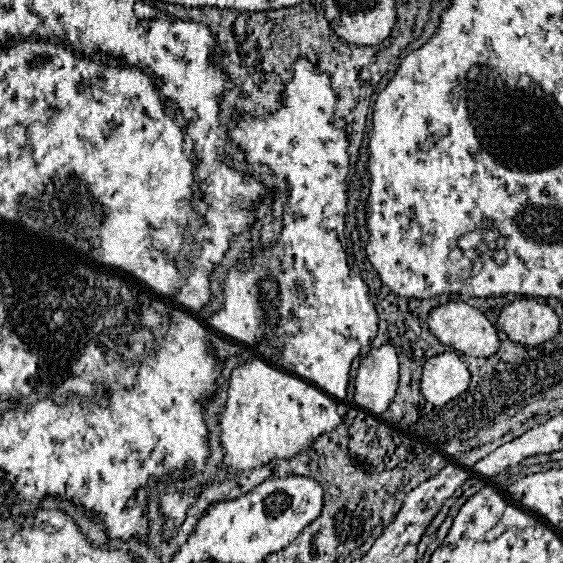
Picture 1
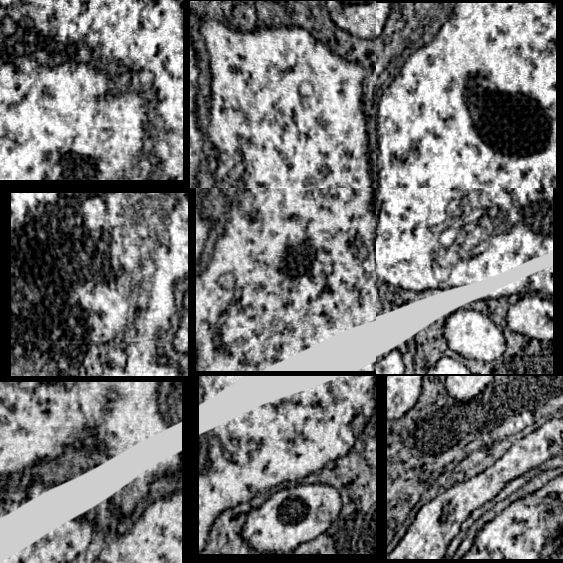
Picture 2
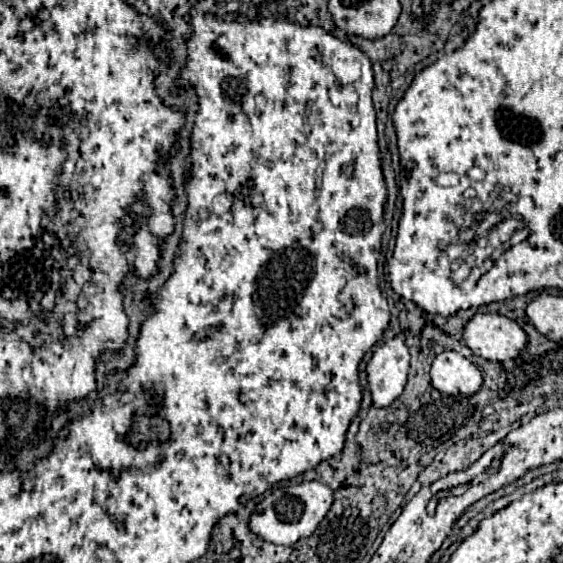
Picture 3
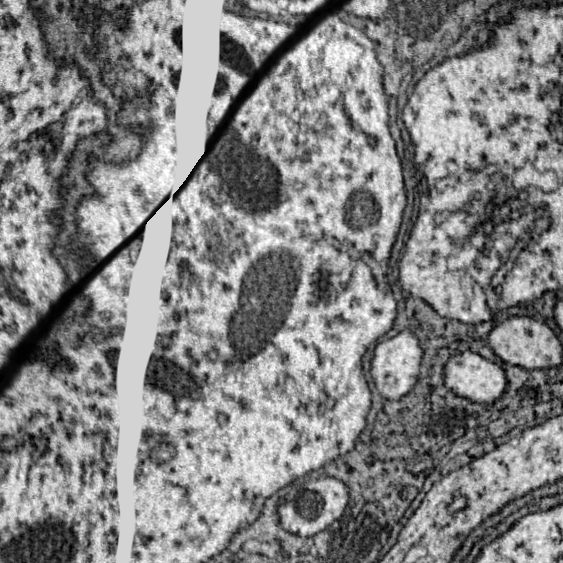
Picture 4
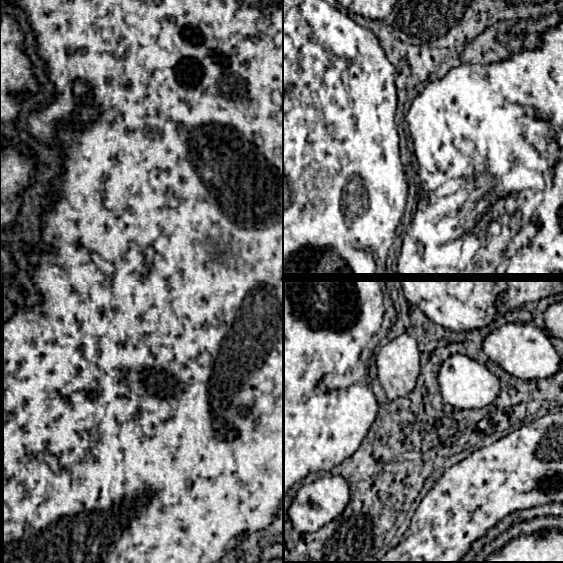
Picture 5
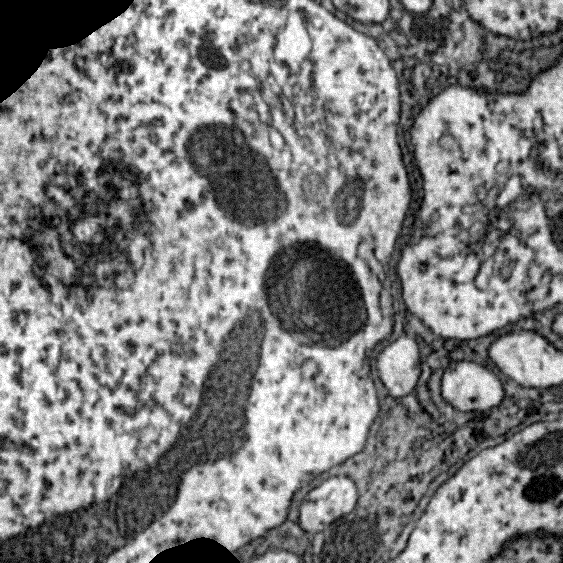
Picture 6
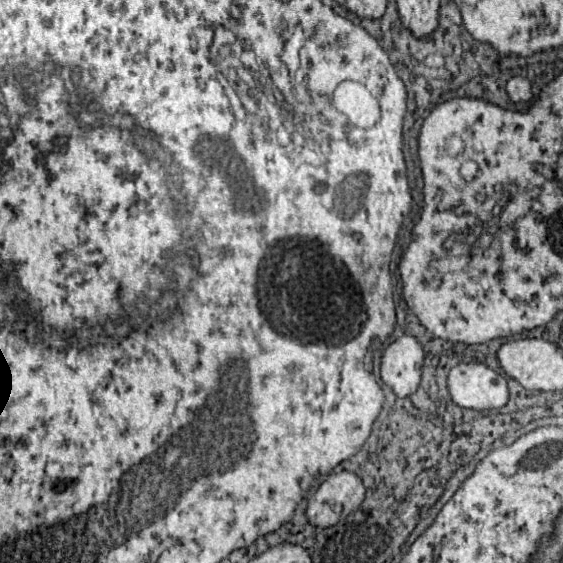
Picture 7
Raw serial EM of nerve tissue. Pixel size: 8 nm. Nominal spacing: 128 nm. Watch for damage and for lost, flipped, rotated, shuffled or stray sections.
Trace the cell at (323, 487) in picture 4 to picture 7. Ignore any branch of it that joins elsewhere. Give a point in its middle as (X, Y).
(342, 495)

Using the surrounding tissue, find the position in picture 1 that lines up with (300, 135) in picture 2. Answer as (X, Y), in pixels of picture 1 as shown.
(297, 148)

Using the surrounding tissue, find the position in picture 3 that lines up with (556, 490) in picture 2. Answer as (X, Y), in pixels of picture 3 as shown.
(540, 484)

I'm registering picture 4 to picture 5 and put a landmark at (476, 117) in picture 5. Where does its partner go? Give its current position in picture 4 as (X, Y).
(478, 120)

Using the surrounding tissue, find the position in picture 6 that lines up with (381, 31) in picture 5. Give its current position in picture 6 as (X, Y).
(379, 40)

